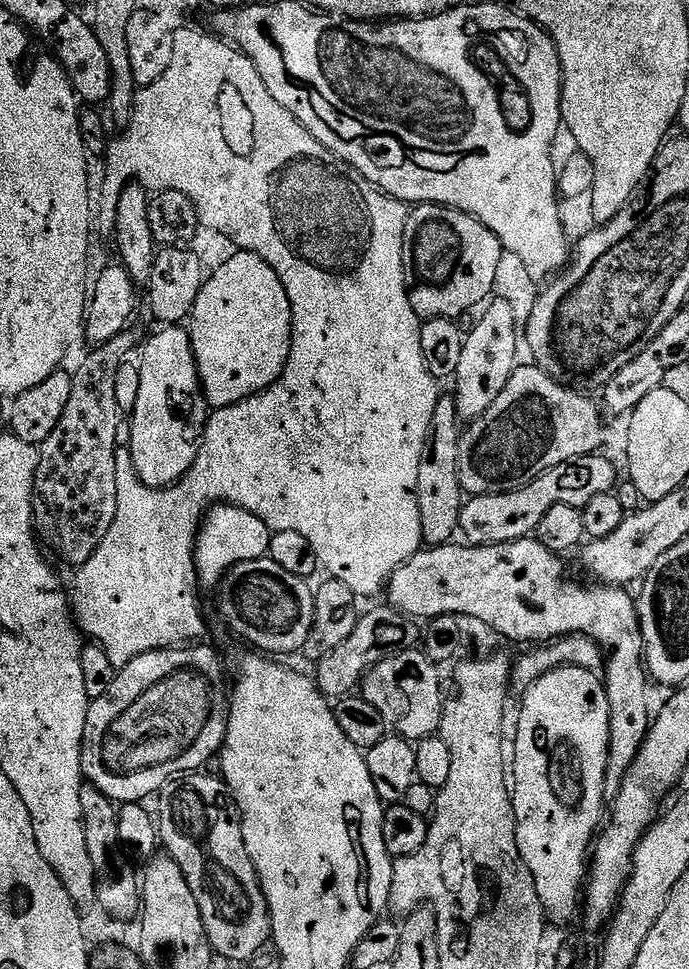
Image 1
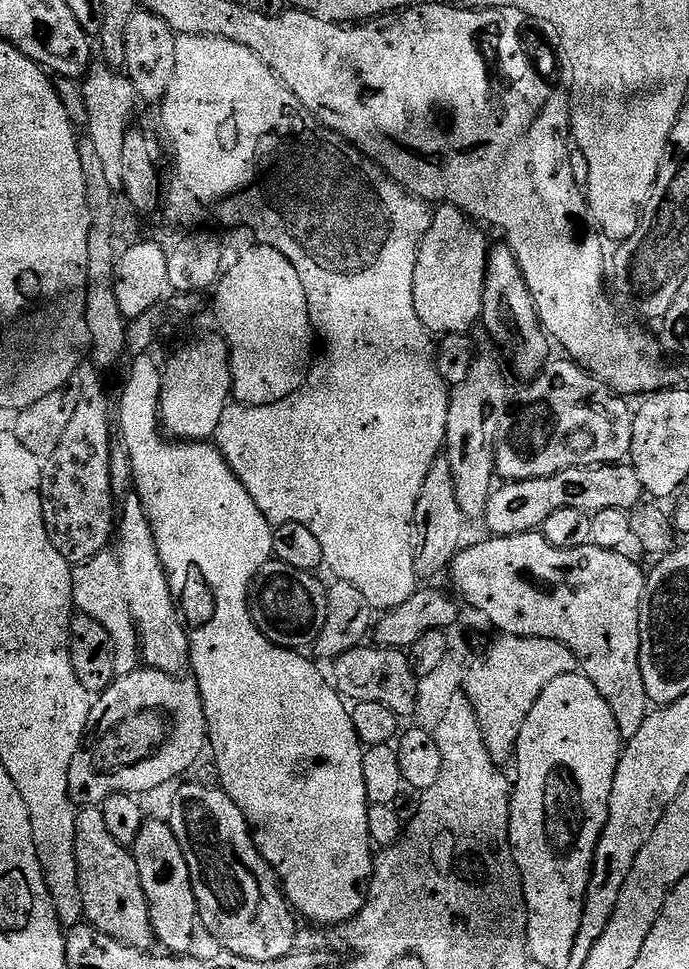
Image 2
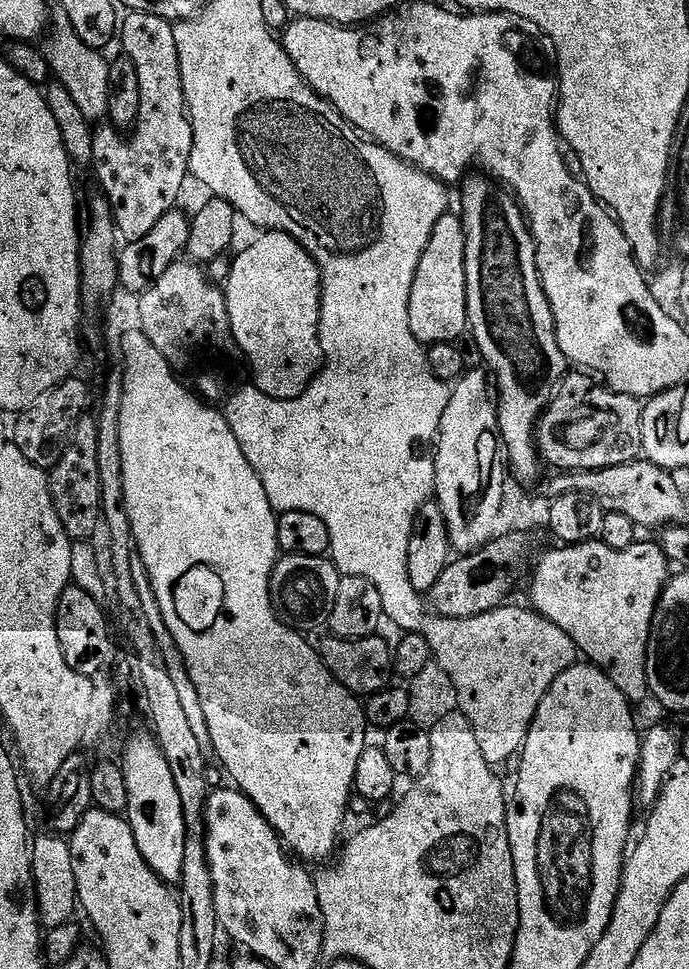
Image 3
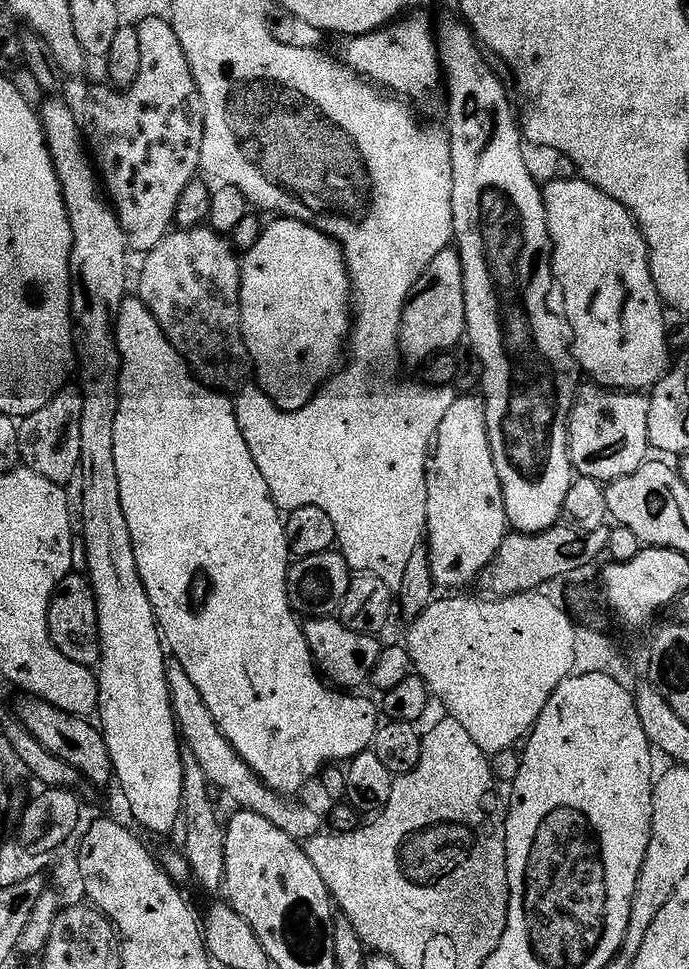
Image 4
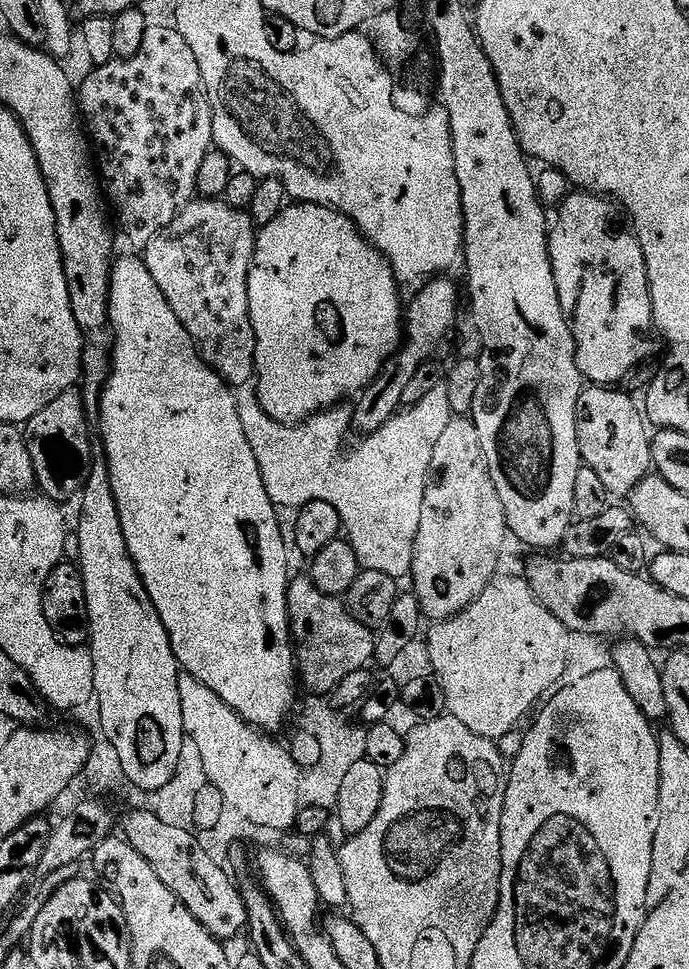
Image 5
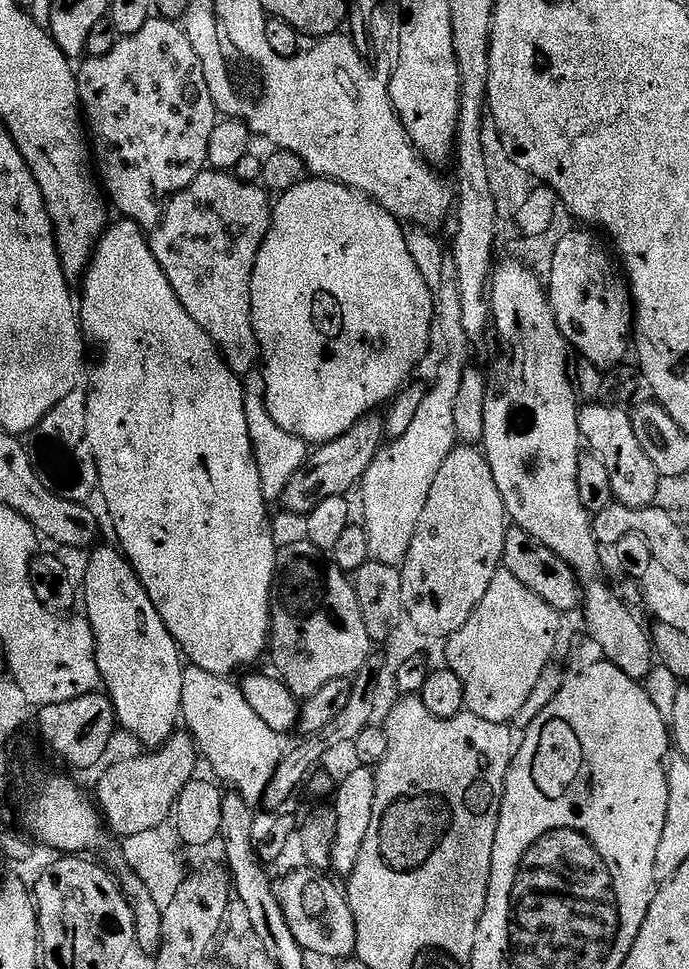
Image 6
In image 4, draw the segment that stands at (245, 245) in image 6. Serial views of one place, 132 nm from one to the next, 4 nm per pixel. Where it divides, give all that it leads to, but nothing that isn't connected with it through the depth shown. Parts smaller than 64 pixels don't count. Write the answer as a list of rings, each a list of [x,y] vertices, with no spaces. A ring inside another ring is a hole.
[[[211,227],[180,228],[179,230],[169,231],[164,240],[158,242],[156,249],[153,252],[147,253],[143,257],[143,260],[144,269],[140,272],[140,292],[138,292],[138,296],[139,299],[144,301],[144,305],[152,311],[154,318],[158,322],[158,326],[162,326],[165,338],[172,343],[174,350],[178,350],[178,354],[184,357],[196,379],[205,388],[213,389],[221,394],[235,393],[247,381],[244,380],[247,376],[249,379],[250,373],[253,371],[252,359],[250,358],[248,347],[244,341],[244,335],[240,329],[240,265],[242,260],[236,248],[221,233],[212,231]]]

